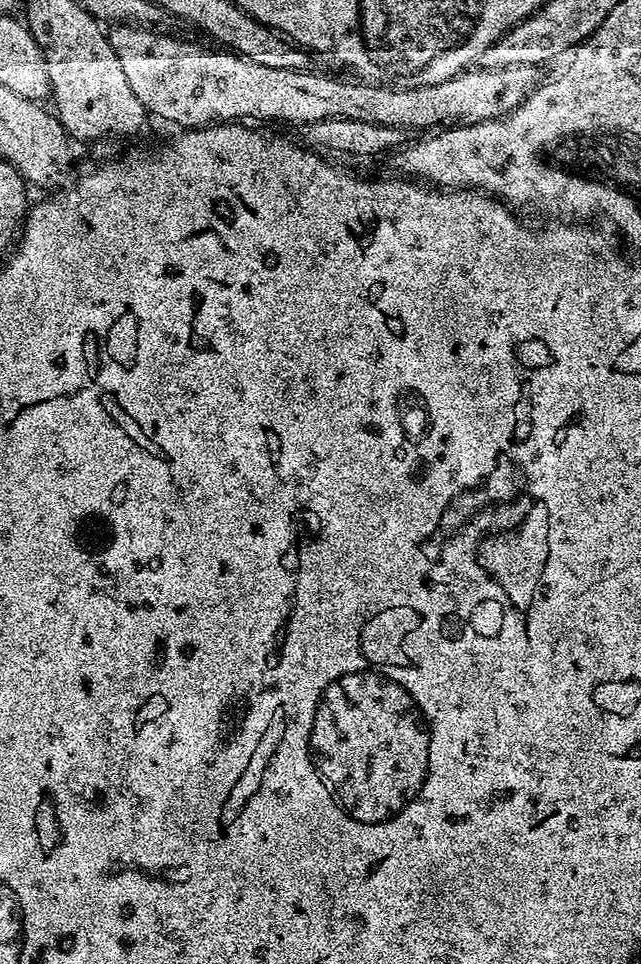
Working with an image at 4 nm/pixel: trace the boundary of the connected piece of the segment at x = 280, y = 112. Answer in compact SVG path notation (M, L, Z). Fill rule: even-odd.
M120 22L113 28L116 29L108 32L108 40L114 46L114 54L118 54L118 62L122 62L122 70L130 82L130 90L134 90L138 102L142 102L145 113L152 115L153 112L160 120L181 124L179 127L184 130L200 128L211 122L281 120L284 124L316 124L319 120L331 121L333 118L354 119L361 125L374 123L401 130L412 127L428 130L433 126L448 126L453 122L481 124L483 120L514 110L532 91L538 80L535 72L537 69L527 63L507 68L473 67L437 84L393 86L388 82L335 80L332 76L319 76L316 70L295 72L289 68L259 64L257 60L249 60L247 56L220 46L207 48L206 45L195 44L192 40L179 40L168 32L156 32L160 30L152 26L133 26L128 22Z

